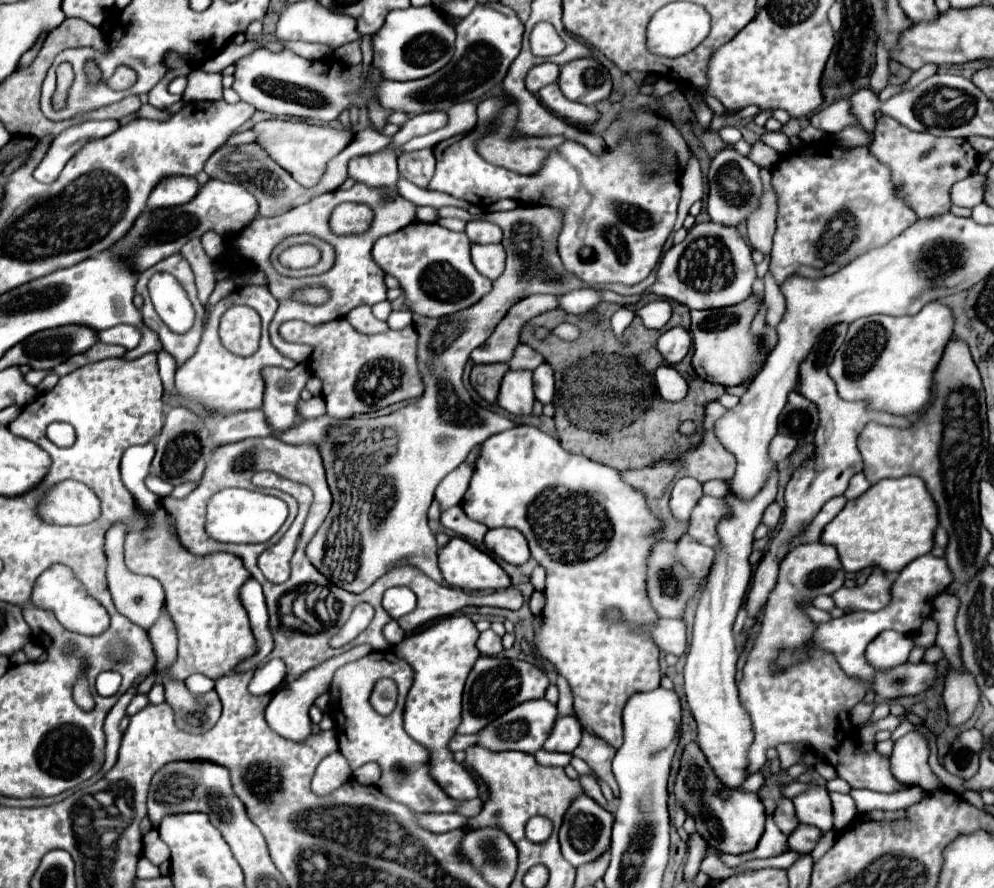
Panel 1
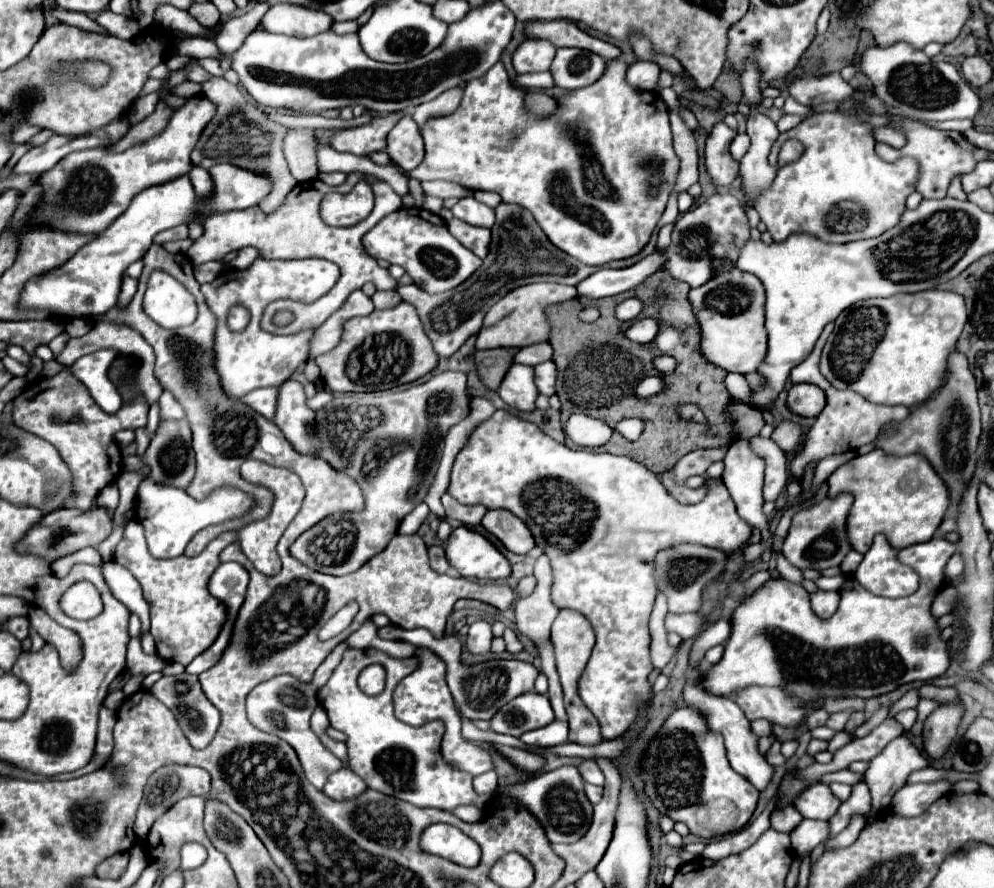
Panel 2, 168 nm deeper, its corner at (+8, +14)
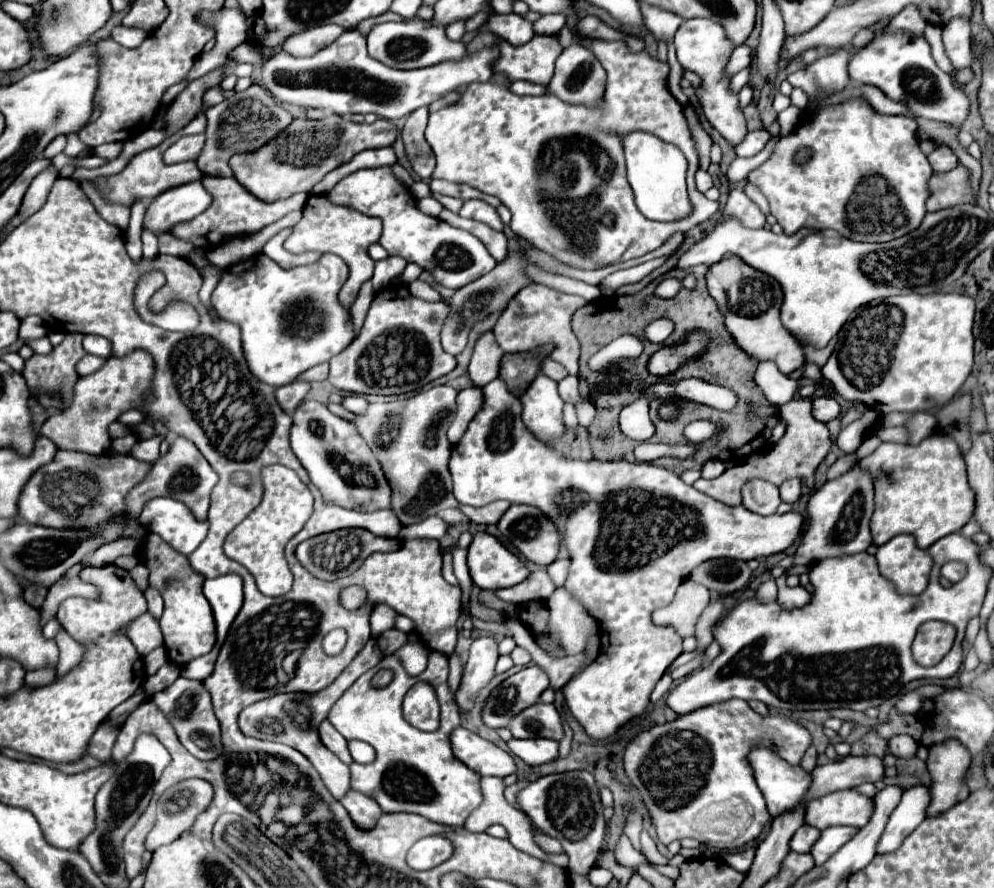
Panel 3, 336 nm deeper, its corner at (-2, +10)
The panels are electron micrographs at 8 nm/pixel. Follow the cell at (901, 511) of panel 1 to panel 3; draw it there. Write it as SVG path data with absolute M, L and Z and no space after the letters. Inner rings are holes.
M932 434L924 438L918 446L884 442L876 448L876 452L858 460L858 466L866 470L874 482L876 496L874 496L874 514L870 520L874 546L882 546L898 534L912 534L920 548L928 548L942 536L958 532L974 512L974 494L966 480L964 458L962 454L958 454L956 442L952 438L946 438L944 434Z

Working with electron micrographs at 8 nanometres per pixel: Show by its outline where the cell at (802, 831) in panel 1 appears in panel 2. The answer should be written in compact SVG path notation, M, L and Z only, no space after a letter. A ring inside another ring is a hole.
M802 820L796 830L790 832L792 838L792 848L796 850L798 856L810 854L818 844L828 840L830 834L830 824L822 820Z

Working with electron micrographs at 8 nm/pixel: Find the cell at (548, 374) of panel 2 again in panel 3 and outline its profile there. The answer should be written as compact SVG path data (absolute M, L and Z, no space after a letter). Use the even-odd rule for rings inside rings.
M566 376L562 382L558 382L558 394L564 402L576 404L580 400L578 394L578 376Z

